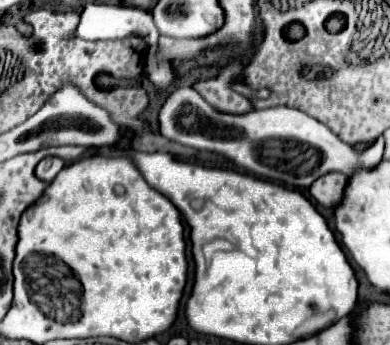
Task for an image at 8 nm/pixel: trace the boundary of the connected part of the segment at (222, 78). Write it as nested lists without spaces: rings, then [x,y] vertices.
[[[233,62],[225,66],[217,78],[197,82],[199,94],[217,110],[223,110],[229,114],[245,114],[253,110],[251,102],[245,96],[231,90],[231,82],[241,74],[241,68],[243,68],[241,62]]]

